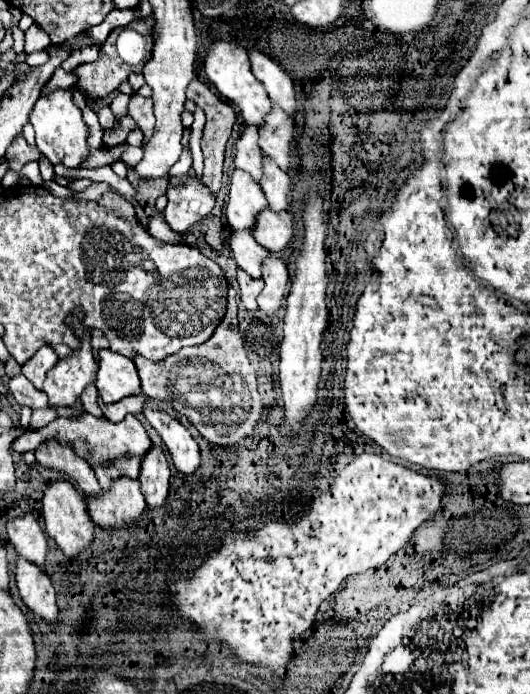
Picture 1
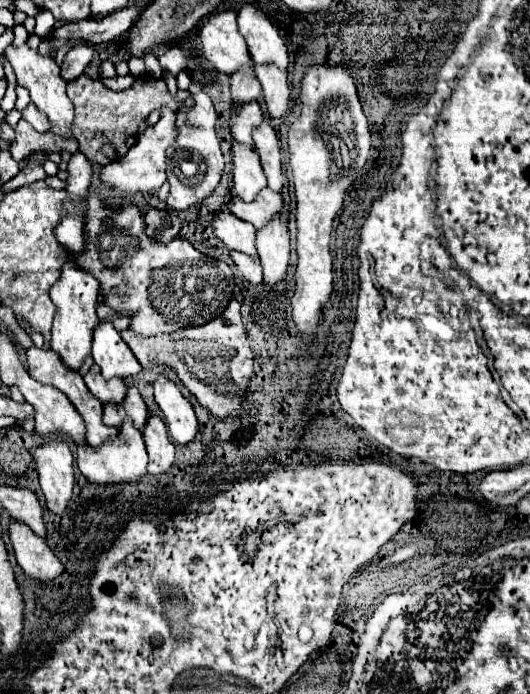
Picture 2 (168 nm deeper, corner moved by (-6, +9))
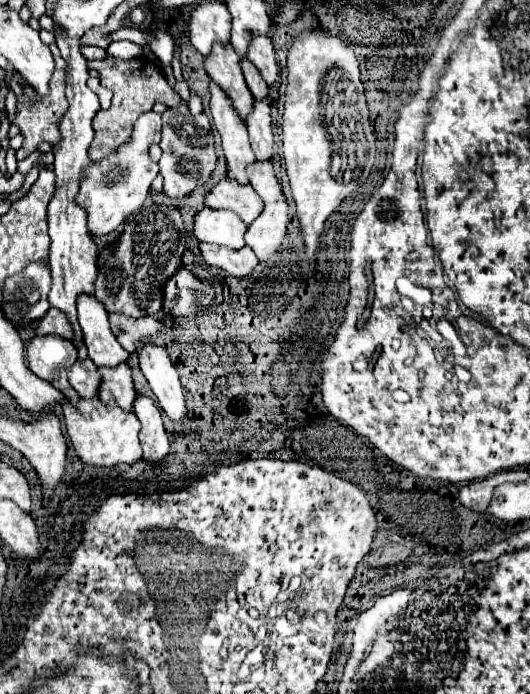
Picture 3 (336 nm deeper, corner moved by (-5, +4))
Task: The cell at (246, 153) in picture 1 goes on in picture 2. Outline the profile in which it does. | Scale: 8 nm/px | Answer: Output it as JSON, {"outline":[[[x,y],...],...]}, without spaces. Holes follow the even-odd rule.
{"outline":[[[231,100],[231,134],[237,142],[249,144],[253,146],[253,138],[251,132],[255,126],[259,126],[263,120],[263,112],[257,100],[251,102],[241,102],[241,106],[237,106],[237,100]]]}

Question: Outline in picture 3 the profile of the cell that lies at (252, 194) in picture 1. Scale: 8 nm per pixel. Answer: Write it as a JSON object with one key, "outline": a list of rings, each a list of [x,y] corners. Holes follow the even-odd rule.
{"outline":[[[210,83],[210,111],[214,125],[222,137],[222,147],[228,163],[228,173],[234,177],[240,185],[248,185],[246,167],[256,163],[256,157],[252,153],[248,131],[244,121],[238,119],[238,115],[232,111],[232,105],[224,91],[216,83]]]}

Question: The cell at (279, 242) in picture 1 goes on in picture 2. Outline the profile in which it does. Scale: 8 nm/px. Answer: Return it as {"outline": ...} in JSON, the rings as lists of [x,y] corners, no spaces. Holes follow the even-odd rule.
{"outline":[[[263,188],[253,202],[243,202],[241,198],[231,198],[227,202],[227,208],[231,214],[235,214],[237,218],[251,222],[255,228],[265,226],[265,222],[269,222],[269,218],[273,218],[273,214],[281,214],[283,212],[283,198],[281,194],[273,192],[271,188]]]}

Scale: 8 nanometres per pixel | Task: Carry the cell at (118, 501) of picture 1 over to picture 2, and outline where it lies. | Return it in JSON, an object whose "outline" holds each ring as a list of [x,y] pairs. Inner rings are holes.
{"outline":[[[127,416],[117,432],[115,438],[105,440],[99,446],[89,446],[87,442],[77,444],[77,466],[81,474],[95,484],[107,484],[107,482],[131,482],[147,474],[147,450],[141,432],[133,426],[133,420]]]}

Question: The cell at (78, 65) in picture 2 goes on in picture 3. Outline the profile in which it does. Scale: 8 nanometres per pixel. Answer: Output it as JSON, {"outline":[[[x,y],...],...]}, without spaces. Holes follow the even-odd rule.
{"outline":[[[52,43],[50,45],[50,51],[54,55],[54,61],[56,61],[56,69],[54,69],[54,75],[50,79],[50,95],[48,97],[40,97],[36,103],[32,103],[26,95],[24,95],[24,101],[18,105],[16,109],[16,117],[14,117],[14,123],[20,127],[20,133],[24,137],[24,145],[16,151],[16,159],[22,161],[24,157],[28,157],[30,153],[34,153],[40,145],[40,141],[46,141],[50,145],[56,145],[60,141],[60,131],[58,131],[58,121],[64,117],[64,111],[68,109],[68,101],[66,101],[66,95],[64,95],[64,77],[66,77],[66,63],[64,59],[60,57],[60,51],[58,47]]]}

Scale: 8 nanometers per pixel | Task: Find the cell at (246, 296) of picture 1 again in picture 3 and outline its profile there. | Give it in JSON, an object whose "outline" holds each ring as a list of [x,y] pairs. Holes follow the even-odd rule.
{"outline":[[[202,243],[200,251],[204,255],[204,261],[212,267],[224,269],[228,275],[234,277],[246,277],[254,271],[258,265],[258,259],[250,247],[242,247],[238,251],[228,249],[228,247],[218,247],[218,245],[208,245]]]}

